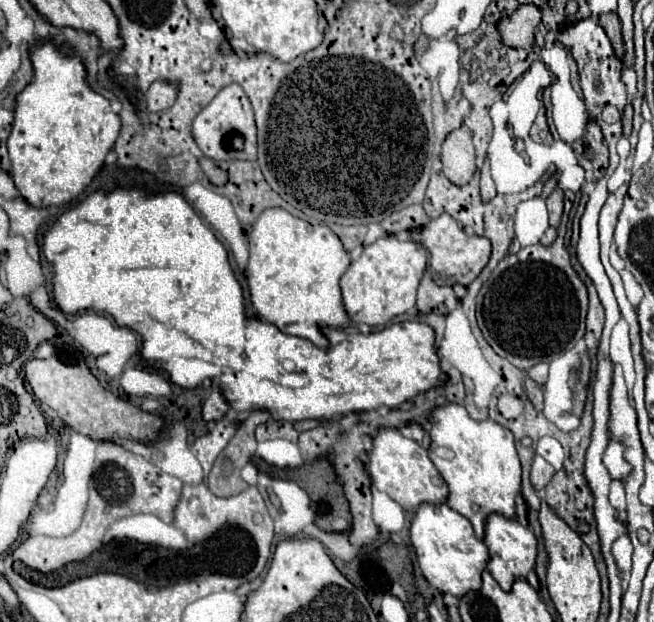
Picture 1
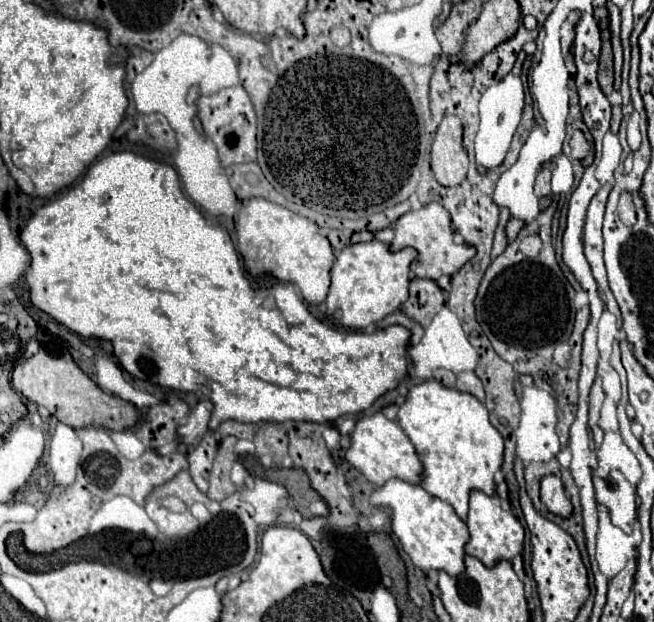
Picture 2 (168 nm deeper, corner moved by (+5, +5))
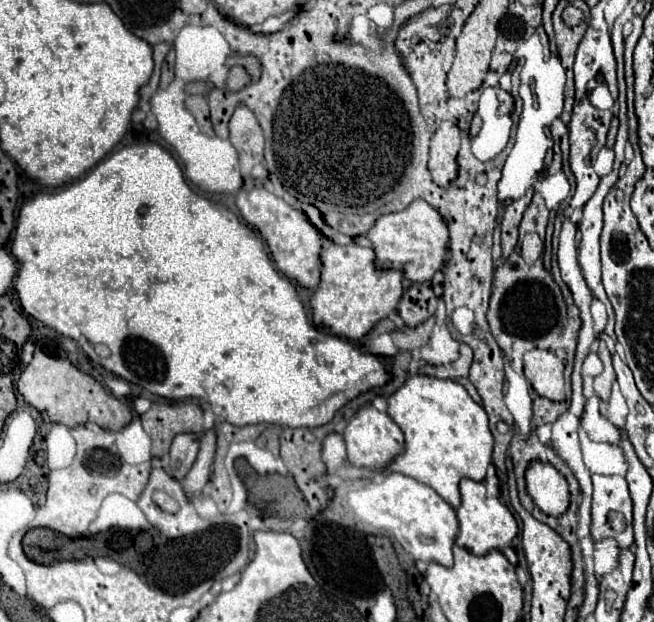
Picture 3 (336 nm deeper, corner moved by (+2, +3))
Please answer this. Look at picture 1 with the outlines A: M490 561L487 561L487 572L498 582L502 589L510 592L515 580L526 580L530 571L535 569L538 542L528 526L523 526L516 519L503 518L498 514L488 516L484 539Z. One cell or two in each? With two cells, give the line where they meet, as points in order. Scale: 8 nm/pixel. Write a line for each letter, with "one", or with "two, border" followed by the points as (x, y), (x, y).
A: one

